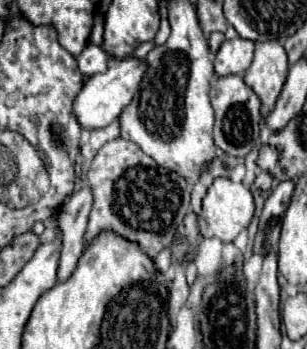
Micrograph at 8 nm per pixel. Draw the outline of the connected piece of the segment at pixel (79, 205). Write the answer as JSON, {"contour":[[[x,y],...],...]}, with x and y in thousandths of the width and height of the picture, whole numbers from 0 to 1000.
{"contour":[[[277,533],[238,550],[192,607],[192,653],[205,665],[199,745],[186,774],[186,808],[212,808],[270,728],[270,665],[283,648],[283,619],[296,602],[296,544]]]}

